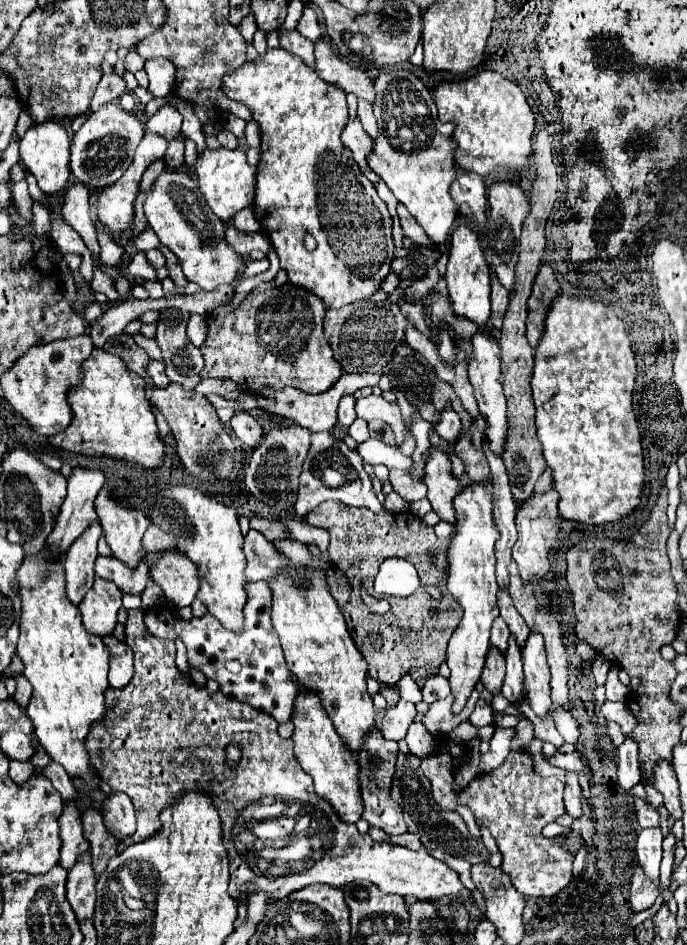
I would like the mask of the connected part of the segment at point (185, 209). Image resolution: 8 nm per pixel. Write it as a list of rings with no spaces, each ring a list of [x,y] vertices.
[[[163,169],[151,189],[143,193],[143,211],[159,241],[181,261],[187,281],[197,283],[201,289],[213,291],[223,283],[233,283],[245,269],[241,255],[233,253],[233,249],[225,243],[225,225],[209,209],[197,181],[183,169]]]

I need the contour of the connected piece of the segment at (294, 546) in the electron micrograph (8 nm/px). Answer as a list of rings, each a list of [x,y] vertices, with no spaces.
[[[277,539],[277,541],[273,541],[273,545],[275,545],[285,557],[289,557],[291,563],[295,563],[295,565],[307,565],[307,567],[315,567],[315,569],[327,569],[327,567],[329,567],[327,563],[319,561],[317,557],[313,557],[313,555],[309,553],[307,545],[301,543],[301,541],[295,541],[295,539],[279,541],[279,539]]]

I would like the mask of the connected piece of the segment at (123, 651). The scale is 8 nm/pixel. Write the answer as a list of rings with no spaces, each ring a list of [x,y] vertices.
[[[113,635],[103,637],[103,643],[109,647],[109,653],[111,653],[109,685],[125,687],[133,675],[133,651],[129,647],[125,647],[125,643],[115,639]]]

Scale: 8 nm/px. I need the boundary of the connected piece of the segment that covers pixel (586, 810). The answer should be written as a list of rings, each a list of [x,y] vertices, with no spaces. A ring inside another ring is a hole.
[[[581,795],[581,805],[583,805],[583,815],[573,820],[571,829],[578,832],[586,842],[587,846],[591,848],[593,844],[592,836],[595,830],[590,819],[591,809],[589,805],[587,805],[587,799],[585,799],[583,795]],[[581,831],[583,831],[583,833],[581,833]]]

